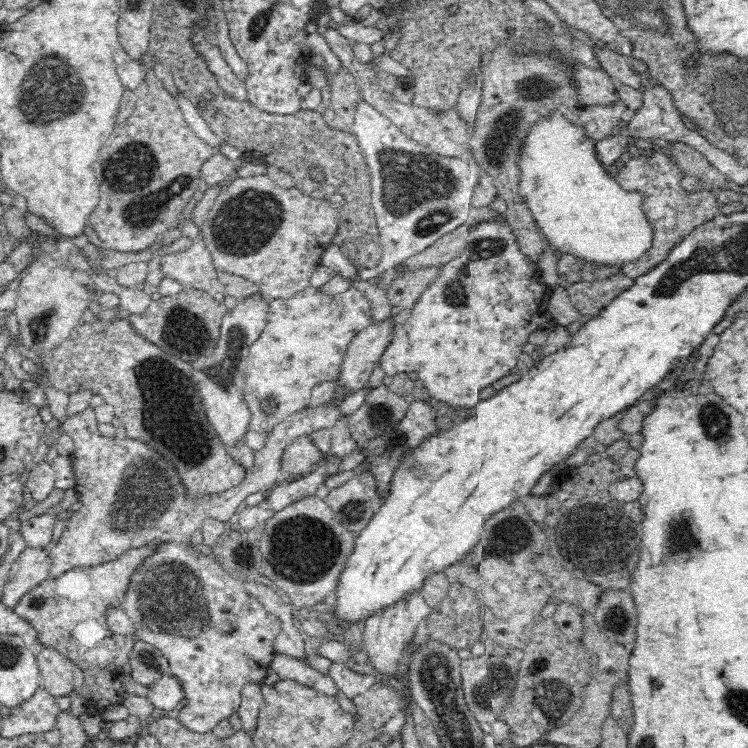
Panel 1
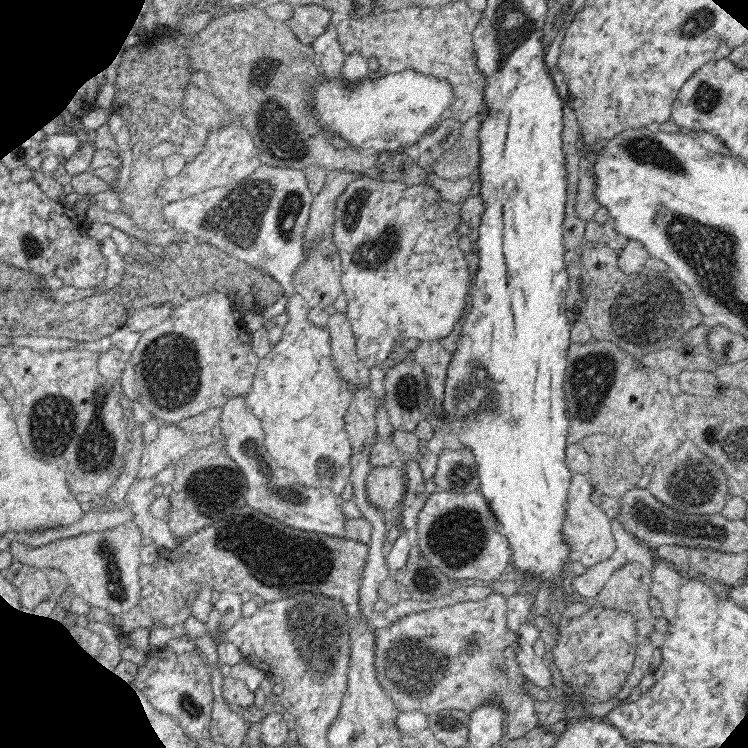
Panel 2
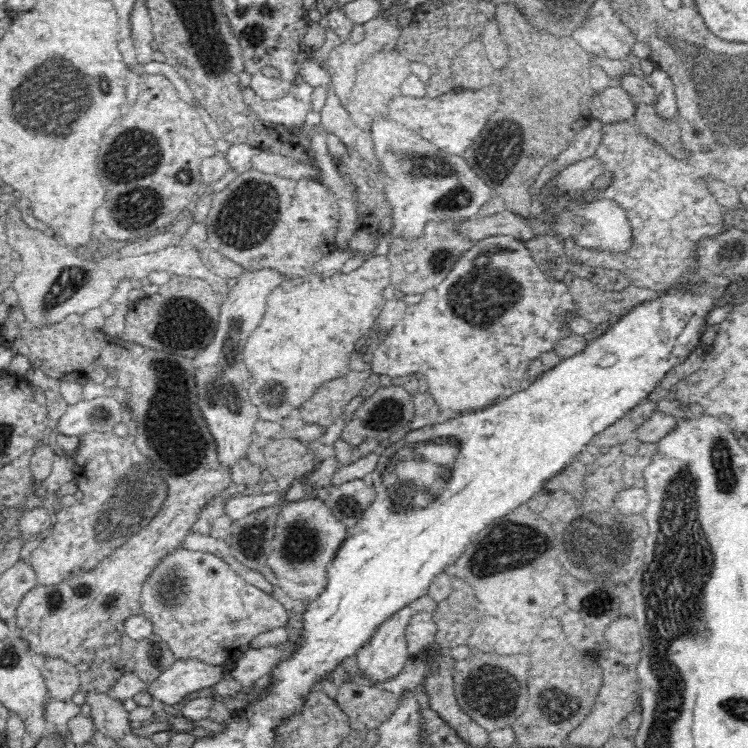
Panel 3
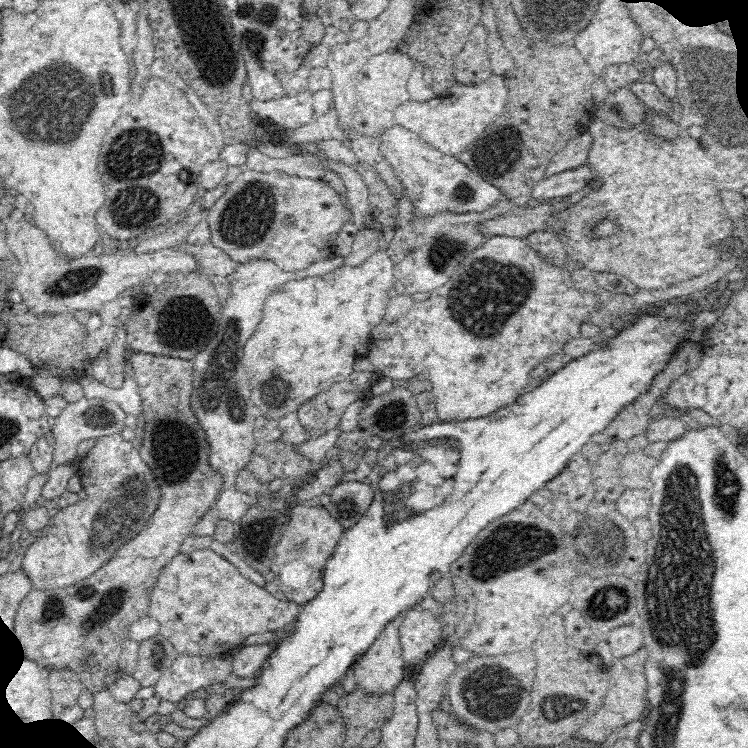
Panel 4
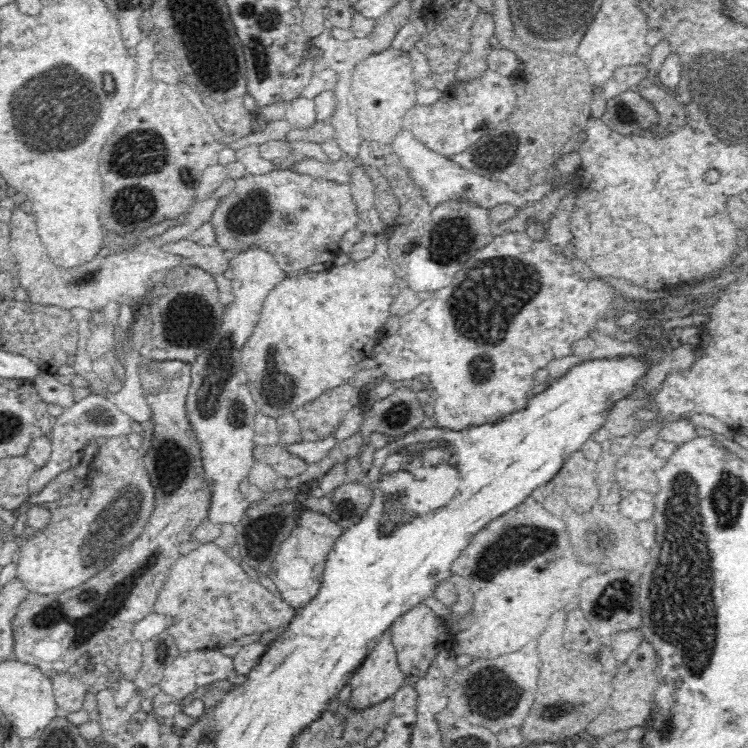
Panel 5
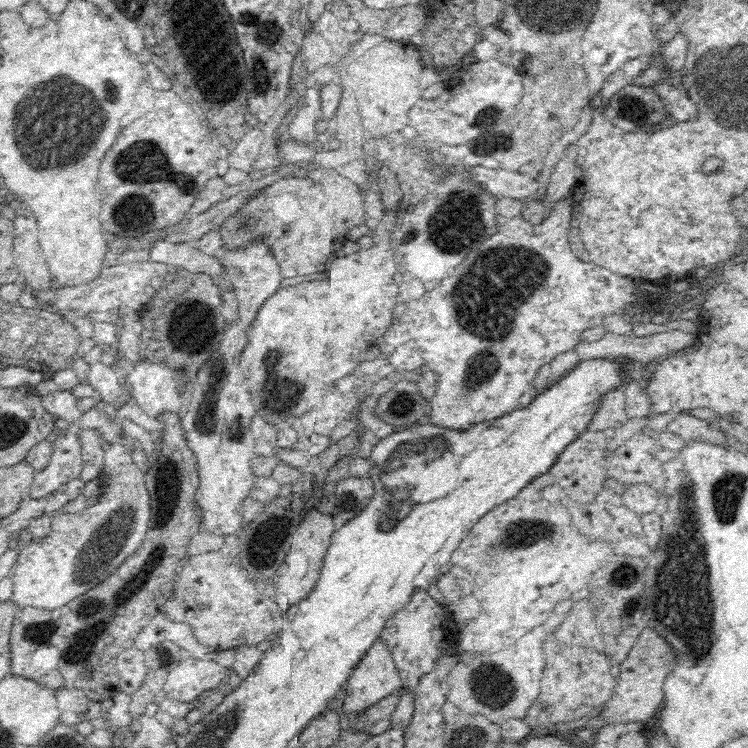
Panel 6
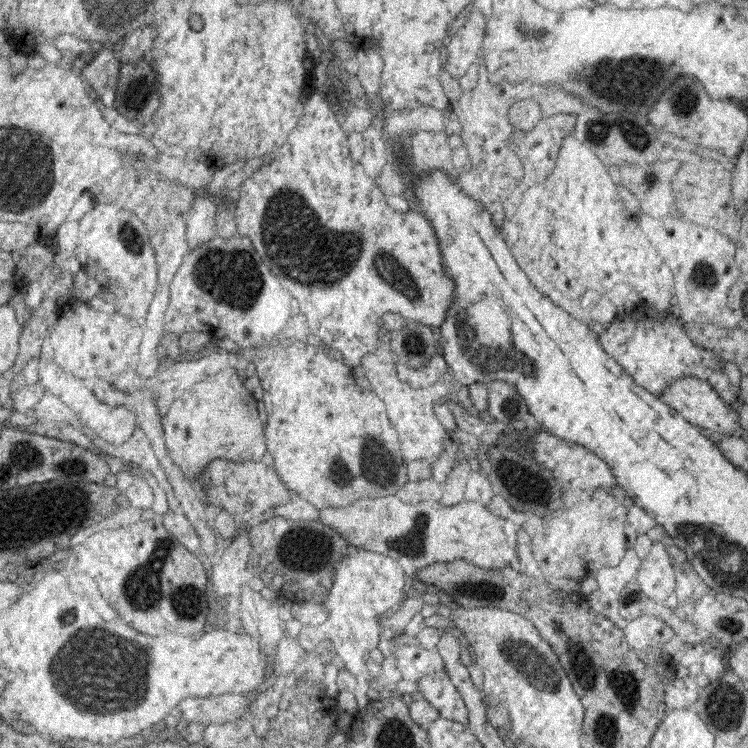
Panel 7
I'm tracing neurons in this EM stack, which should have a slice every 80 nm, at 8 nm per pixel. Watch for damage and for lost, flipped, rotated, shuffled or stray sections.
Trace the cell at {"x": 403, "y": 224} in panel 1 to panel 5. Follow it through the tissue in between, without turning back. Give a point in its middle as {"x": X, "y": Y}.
{"x": 441, "y": 179}

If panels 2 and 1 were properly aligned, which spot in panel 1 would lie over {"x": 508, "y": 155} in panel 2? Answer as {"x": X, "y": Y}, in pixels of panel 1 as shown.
{"x": 628, "y": 331}

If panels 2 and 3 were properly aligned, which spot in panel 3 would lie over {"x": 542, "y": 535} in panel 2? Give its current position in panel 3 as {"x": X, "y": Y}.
{"x": 357, "y": 606}

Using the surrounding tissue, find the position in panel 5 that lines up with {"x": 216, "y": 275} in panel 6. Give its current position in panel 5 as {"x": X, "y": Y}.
{"x": 216, "y": 267}

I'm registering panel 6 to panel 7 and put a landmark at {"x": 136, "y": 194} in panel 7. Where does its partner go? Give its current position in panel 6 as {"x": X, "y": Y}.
{"x": 538, "y": 117}

